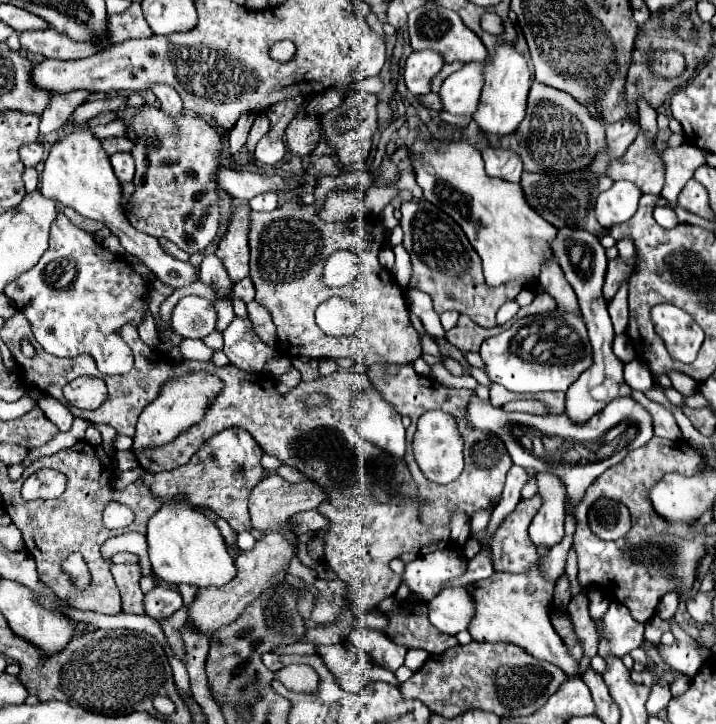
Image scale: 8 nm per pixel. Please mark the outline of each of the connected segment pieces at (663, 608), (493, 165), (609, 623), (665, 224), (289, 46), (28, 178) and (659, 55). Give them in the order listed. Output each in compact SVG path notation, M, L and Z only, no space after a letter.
M665 594L663 596L663 600L659 602L659 606L657 606L657 614L661 616L661 618L671 618L673 614L675 614L675 610L677 610L677 604L679 604L679 596L677 594Z
M485 146L481 150L481 154L483 154L485 170L489 176L497 176L497 178L509 180L509 182L519 182L521 172L523 172L523 162L517 152Z
M611 602L599 626L601 626L599 656L605 656L607 652L613 652L615 656L625 656L633 648L639 648L643 642L643 626L635 622L629 610L619 602Z
M657 206L657 224L661 228L675 228L679 224L679 218L673 208L661 208Z
M281 40L277 42L273 48L271 48L271 56L279 62L285 62L285 60L291 60L291 56L294 56L296 48L290 40Z
M26 168L22 176L25 190L30 193L38 187L38 173L35 168Z
M651 52L651 56L655 58L653 72L657 76L673 78L683 72L683 56L681 54L677 54L677 52Z

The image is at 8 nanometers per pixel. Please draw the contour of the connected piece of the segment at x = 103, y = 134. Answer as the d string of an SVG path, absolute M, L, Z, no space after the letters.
M117 118L117 120L113 120L113 122L105 124L105 126L95 126L91 130L101 140L103 138L111 138L111 136L125 136L127 134L127 126L125 126L125 122L121 118Z

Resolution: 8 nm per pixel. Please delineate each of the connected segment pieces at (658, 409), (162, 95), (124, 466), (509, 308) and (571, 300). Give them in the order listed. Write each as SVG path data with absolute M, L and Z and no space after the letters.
M631 390L629 396L631 396L633 400L639 400L639 404L643 404L643 406L647 408L647 412L651 414L655 436L671 438L671 440L677 440L677 438L681 436L681 430L679 430L679 426L677 426L677 422L675 422L675 418L673 418L673 414L671 414L667 408L655 404L655 402L651 402L651 400L647 400L641 390Z
M155 86L153 94L159 98L161 102L161 110L171 116L171 118L179 118L183 114L183 102L179 98L179 94L169 88L169 86Z
M119 450L115 452L115 464L119 470L131 470L131 468L137 468L139 462L135 458L135 454L131 450Z
M515 300L505 302L505 304L499 308L499 312L497 312L497 324L505 324L505 322L509 322L511 318L515 318L517 312L519 312L519 304L517 304Z
M547 260L547 262L541 266L539 282L541 282L541 286L557 300L557 304L559 304L561 308L573 310L573 312L579 310L577 296L575 296L571 284L565 280L561 266L559 266L555 260Z

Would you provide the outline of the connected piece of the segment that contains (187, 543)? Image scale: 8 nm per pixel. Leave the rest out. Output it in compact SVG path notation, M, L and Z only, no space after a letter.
M165 504L159 512L149 520L147 528L147 546L149 546L149 560L153 566L153 574L157 580L179 586L191 584L197 588L207 586L225 586L237 576L235 558L227 550L227 544L217 532L217 526L211 524L201 512L193 510L185 504Z

